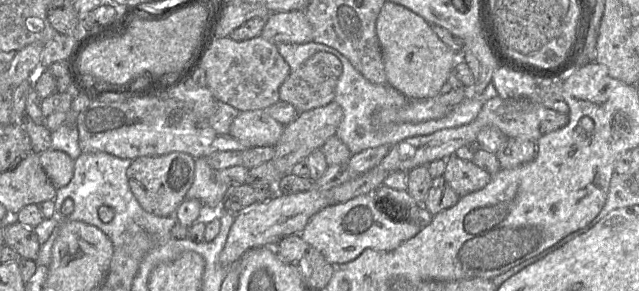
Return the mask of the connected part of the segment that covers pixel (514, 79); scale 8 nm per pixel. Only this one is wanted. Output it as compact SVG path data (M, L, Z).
M497 66L491 82L496 94L504 99L536 96L535 79L504 67Z

